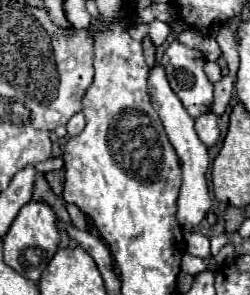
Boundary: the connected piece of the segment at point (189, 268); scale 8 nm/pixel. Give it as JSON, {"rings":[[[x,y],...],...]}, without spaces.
{"rings":[[[184,254],[184,258],[182,258],[182,272],[194,276],[194,274],[202,272],[204,268],[206,268],[206,262],[204,260],[200,260],[200,258],[192,256],[192,254]]]}

